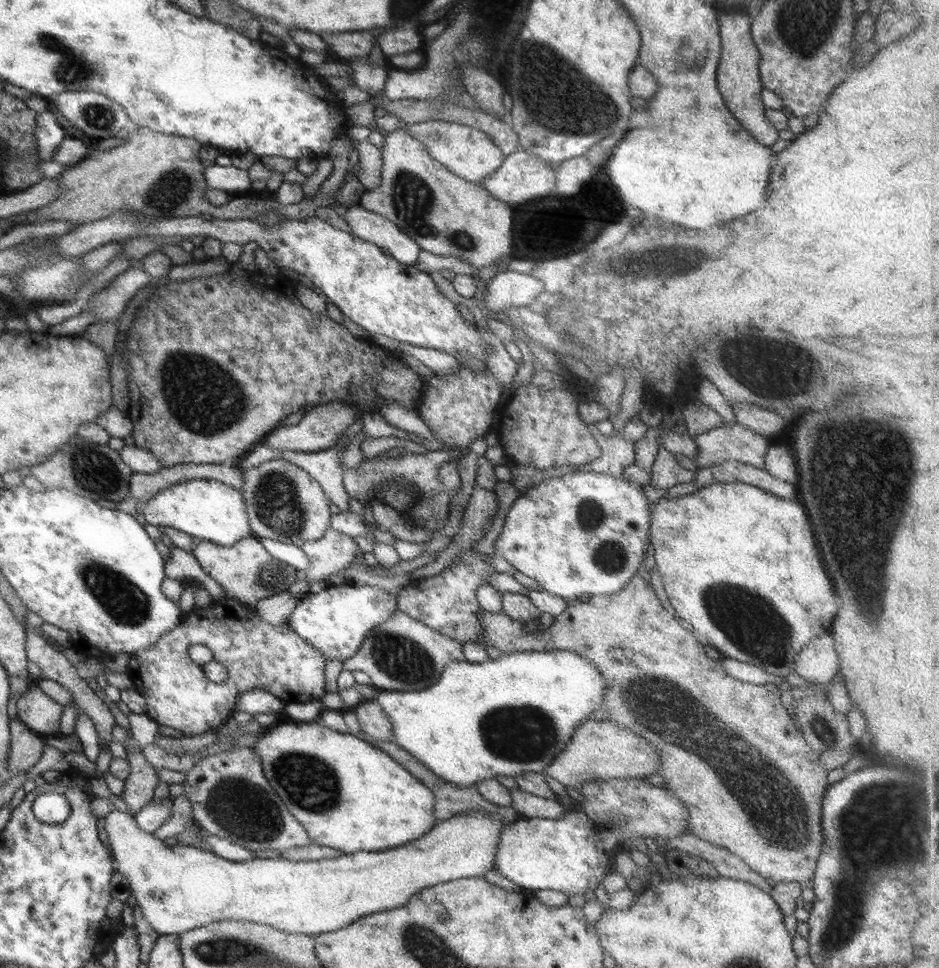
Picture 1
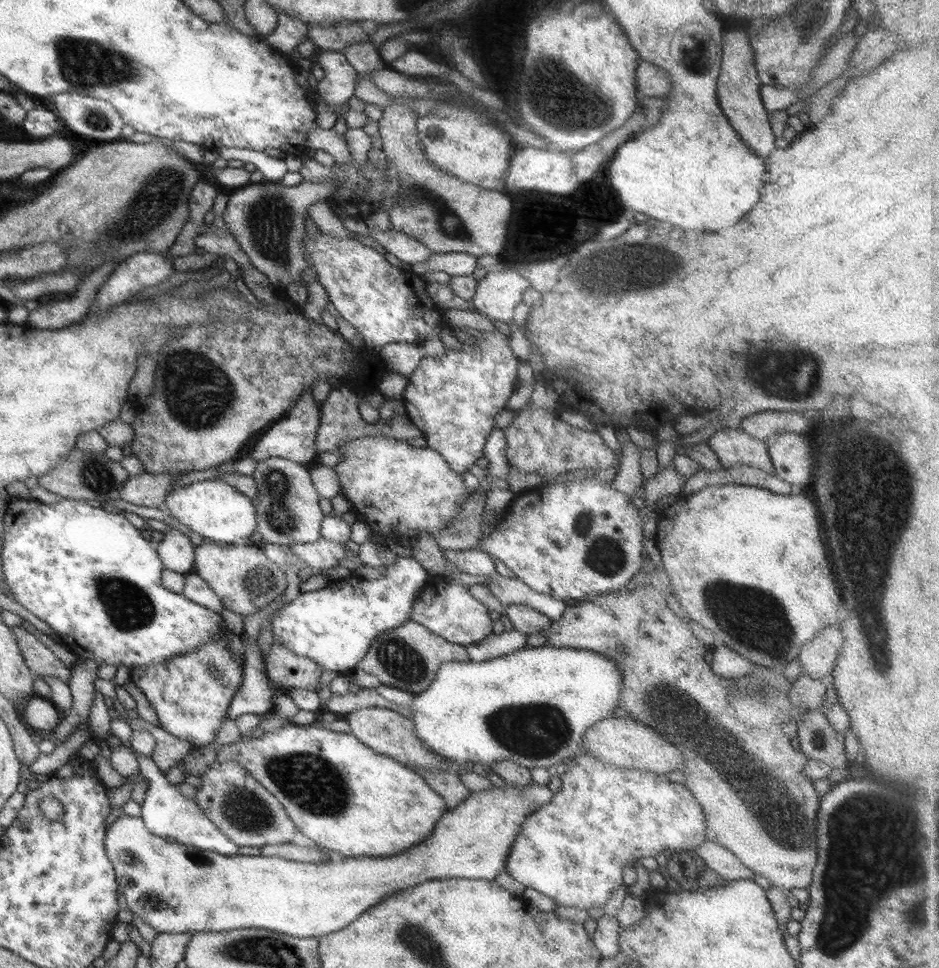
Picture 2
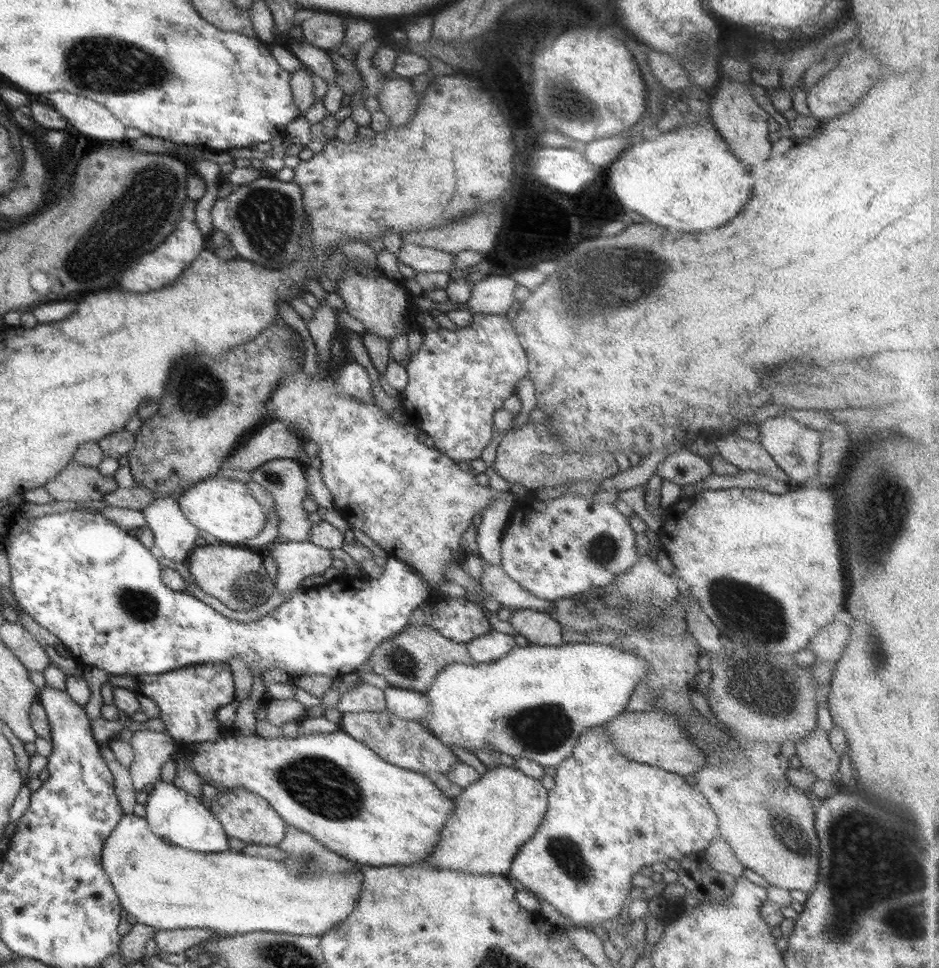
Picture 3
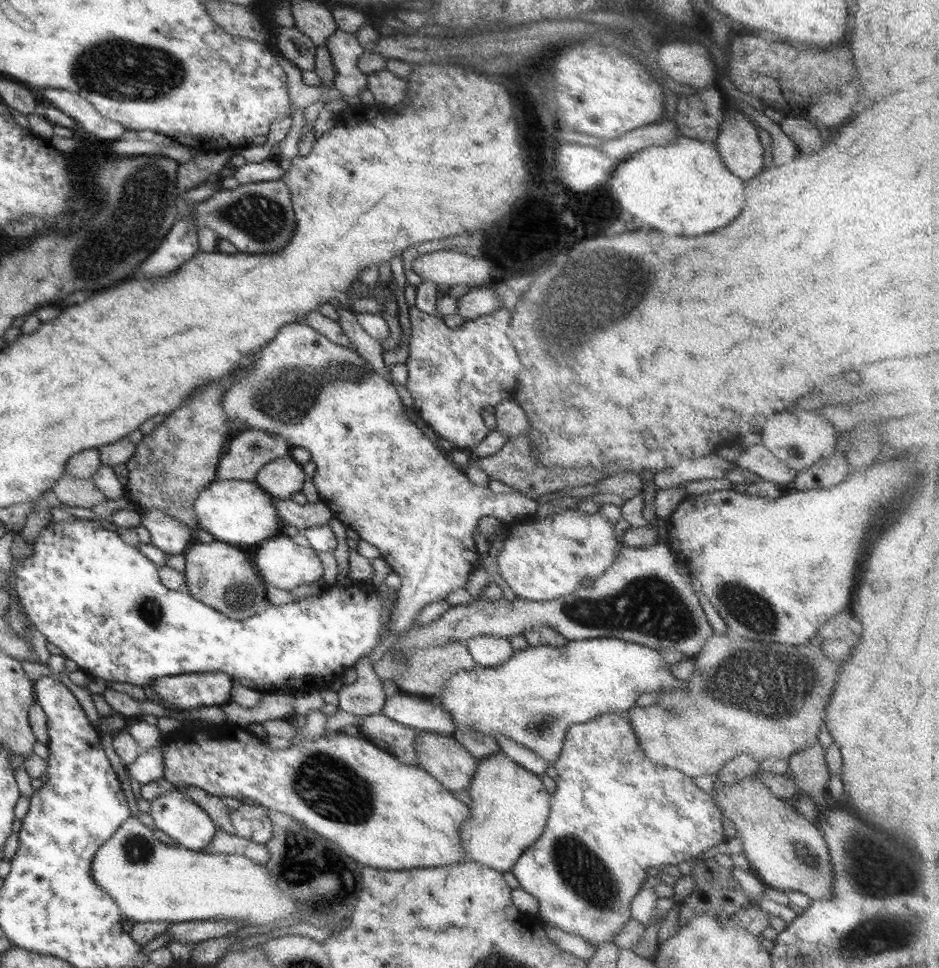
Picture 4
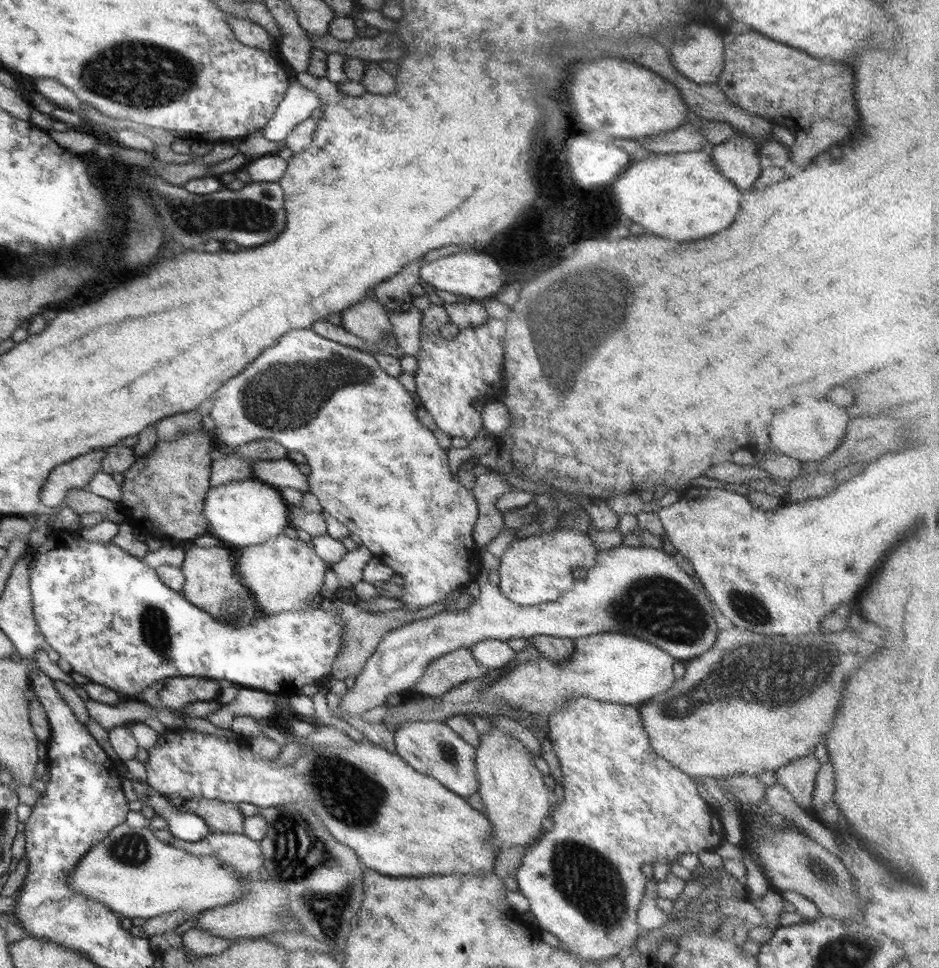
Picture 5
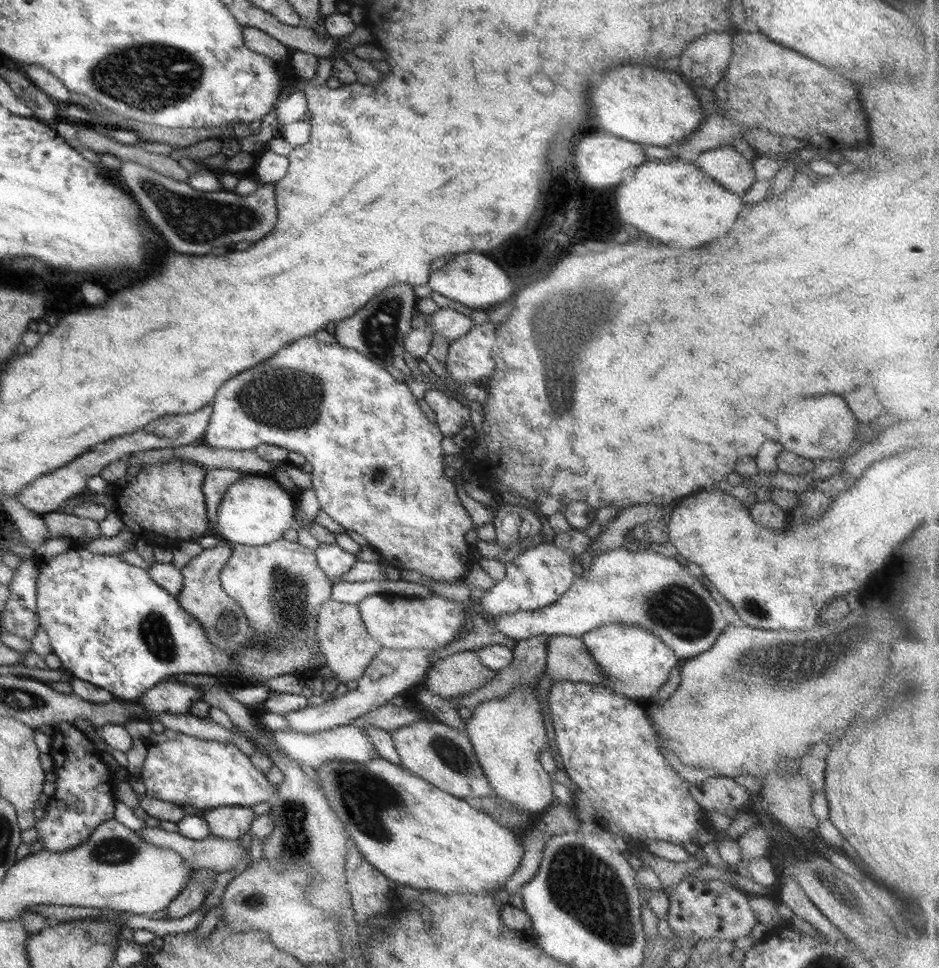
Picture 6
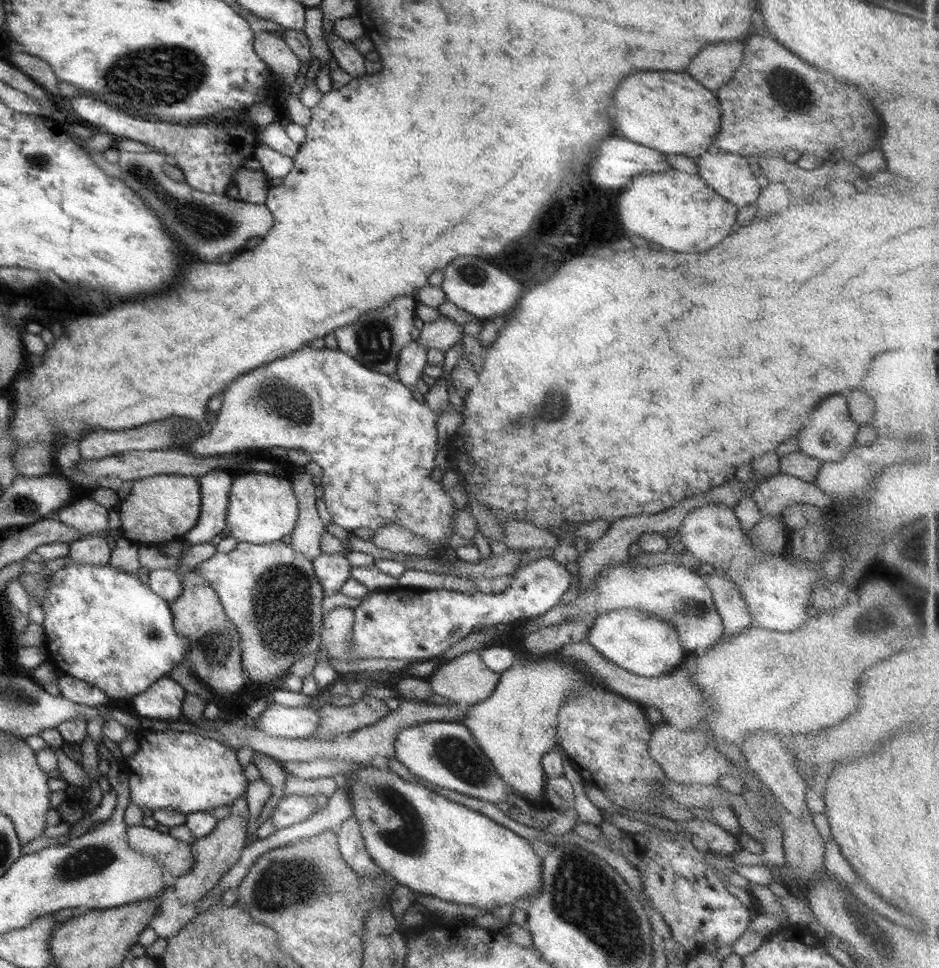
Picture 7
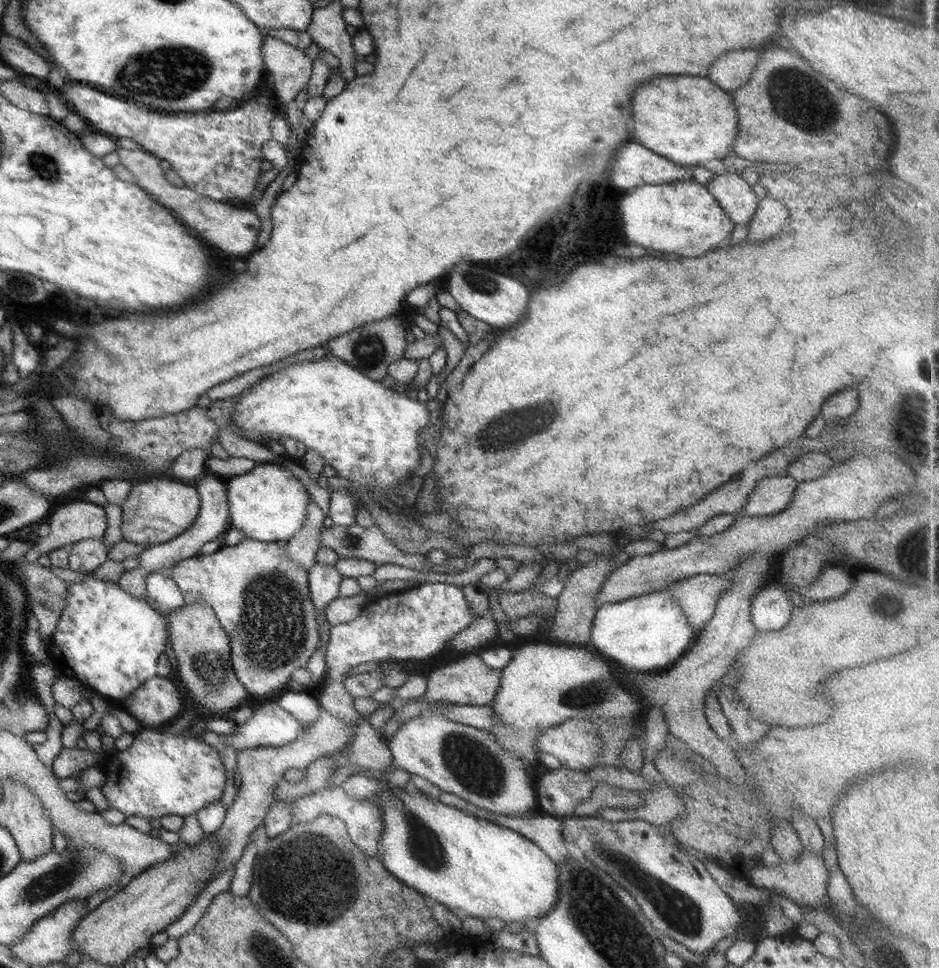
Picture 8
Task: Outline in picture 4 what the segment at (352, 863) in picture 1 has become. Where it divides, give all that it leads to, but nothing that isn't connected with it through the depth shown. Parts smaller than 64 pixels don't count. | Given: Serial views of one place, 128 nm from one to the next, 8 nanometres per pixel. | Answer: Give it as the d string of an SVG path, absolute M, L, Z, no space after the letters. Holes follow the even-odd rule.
M502 751L478 761L467 791L471 798L471 803L467 805L470 817L458 828L458 837L465 849L466 860L484 864L500 873L510 871L517 857L541 836L550 809L550 794L542 786L540 776L516 764ZM136 816L121 823L101 846L90 862L91 880L105 895L114 900L123 920L139 922L195 922L195 920L227 920L244 926L266 926L296 917L303 922L297 903L289 899L275 884L263 864L253 864L239 854L207 854L165 844L157 839L155 830L143 826Z

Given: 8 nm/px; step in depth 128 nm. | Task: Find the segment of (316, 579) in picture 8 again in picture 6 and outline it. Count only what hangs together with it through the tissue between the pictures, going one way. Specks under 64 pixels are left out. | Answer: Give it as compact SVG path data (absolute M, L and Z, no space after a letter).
M320 544L315 550L317 567L323 571L323 575L331 580L339 579L341 575L347 573L351 566L357 561L354 554L343 551L333 544Z

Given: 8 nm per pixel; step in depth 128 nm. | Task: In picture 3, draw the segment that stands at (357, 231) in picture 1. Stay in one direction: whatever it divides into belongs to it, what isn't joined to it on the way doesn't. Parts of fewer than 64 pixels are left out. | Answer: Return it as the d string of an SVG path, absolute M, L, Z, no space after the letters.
M402 242L398 261L403 262L415 272L447 272L454 266L455 257L452 254L432 248L417 246Z

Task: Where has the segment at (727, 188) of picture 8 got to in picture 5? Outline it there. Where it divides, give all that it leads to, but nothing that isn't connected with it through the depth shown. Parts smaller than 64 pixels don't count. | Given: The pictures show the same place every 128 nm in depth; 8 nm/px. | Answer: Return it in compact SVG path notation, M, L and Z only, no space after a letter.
M738 133L736 138L711 146L708 152L718 172L744 192L760 173L758 147L759 144Z

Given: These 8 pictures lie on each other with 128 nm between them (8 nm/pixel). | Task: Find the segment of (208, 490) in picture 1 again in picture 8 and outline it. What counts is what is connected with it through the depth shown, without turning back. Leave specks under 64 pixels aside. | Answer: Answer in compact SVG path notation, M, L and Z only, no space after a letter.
M259 463L243 475L225 481L228 520L247 539L259 542L288 541L302 526L310 497L301 481L287 468L273 463Z

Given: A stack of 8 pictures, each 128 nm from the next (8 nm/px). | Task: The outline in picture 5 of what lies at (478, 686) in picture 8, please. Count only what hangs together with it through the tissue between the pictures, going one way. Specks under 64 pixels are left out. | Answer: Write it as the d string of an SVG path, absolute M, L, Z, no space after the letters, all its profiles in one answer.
M457 649L453 652L444 654L432 660L425 669L425 672L421 675L421 678L412 685L410 690L419 692L425 697L441 696L445 694L449 689L460 685L469 679L474 679L483 676L486 673L487 668L480 665L471 654L469 649Z

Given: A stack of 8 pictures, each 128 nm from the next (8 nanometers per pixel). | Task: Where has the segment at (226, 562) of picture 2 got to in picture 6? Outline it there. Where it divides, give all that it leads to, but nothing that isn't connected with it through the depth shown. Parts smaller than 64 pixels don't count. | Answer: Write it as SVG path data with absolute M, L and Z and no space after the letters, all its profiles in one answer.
M221 541L213 548L202 549L181 569L182 587L176 596L177 604L202 626L210 644L224 652L236 652L236 648L248 645L253 639L241 607L223 592L219 584L221 566L227 562L231 551L232 545L227 541Z

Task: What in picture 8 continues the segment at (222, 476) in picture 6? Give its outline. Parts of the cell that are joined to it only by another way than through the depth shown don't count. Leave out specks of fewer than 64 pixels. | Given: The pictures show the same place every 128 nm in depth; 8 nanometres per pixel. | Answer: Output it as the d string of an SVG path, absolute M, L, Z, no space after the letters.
M204 472L194 483L200 507L192 522L181 534L169 539L166 543L150 545L137 556L139 559L138 568L147 569L154 573L173 567L178 561L197 556L197 549L201 548L205 542L217 540L217 538L227 530L228 505L226 500L226 479L210 473Z

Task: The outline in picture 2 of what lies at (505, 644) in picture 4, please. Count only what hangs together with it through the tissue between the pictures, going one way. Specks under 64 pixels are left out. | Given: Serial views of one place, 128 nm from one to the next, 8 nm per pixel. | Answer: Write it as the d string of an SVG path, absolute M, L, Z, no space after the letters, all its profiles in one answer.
M514 629L511 631L502 631L497 634L491 633L479 642L466 645L464 649L466 650L469 661L483 662L497 658L498 656L511 654L516 650L528 646L525 643L526 637L525 634L521 634Z

